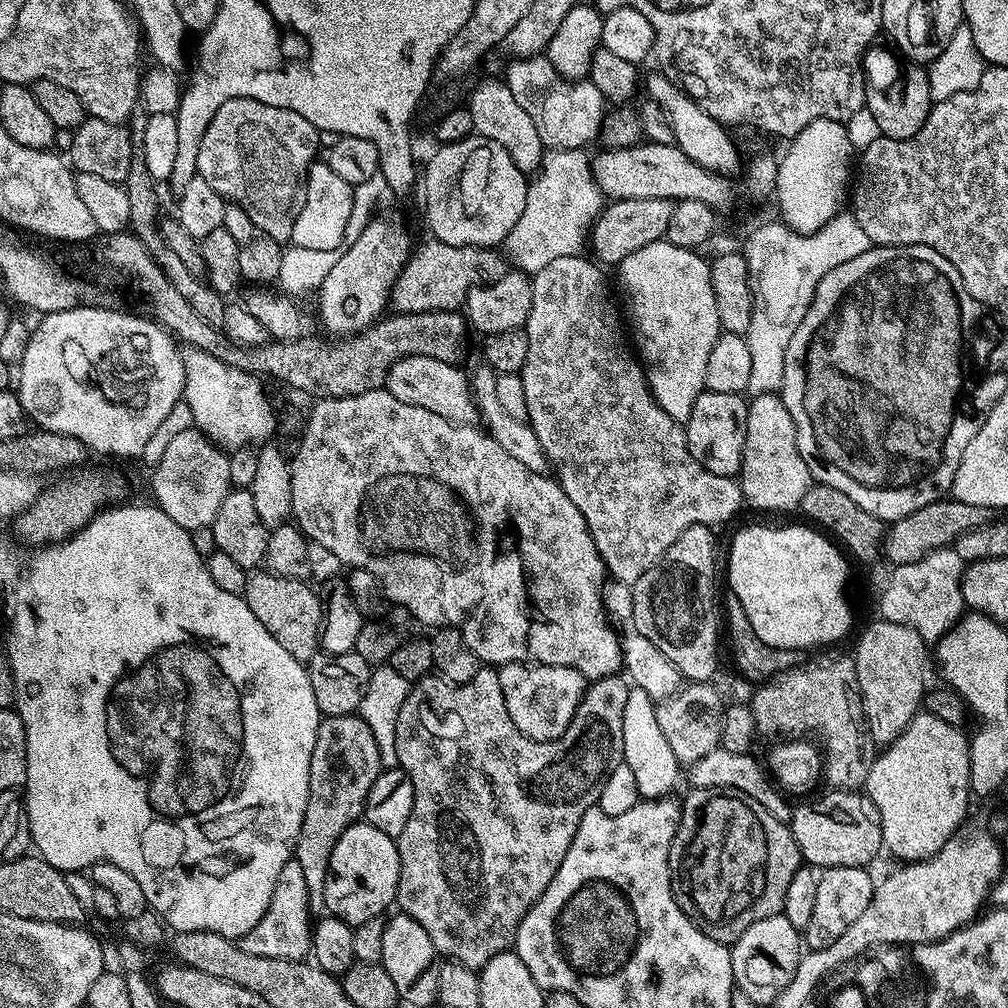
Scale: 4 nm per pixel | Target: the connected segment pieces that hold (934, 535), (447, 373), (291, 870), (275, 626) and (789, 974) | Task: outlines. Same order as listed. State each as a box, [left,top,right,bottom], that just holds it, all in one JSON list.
[[883,498,993,566],[386,356,478,425],[238,858,314,961],[244,570,320,665],[731,914,802,1006]]

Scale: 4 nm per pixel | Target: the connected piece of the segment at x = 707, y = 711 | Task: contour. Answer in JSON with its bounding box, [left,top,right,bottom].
[656,682,726,766]

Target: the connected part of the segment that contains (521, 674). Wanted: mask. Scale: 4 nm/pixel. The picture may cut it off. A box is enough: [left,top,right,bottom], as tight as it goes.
[498,662,585,742]

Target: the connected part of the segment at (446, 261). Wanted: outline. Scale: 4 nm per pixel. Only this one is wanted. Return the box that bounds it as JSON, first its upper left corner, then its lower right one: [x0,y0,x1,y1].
[391,238,501,313]

